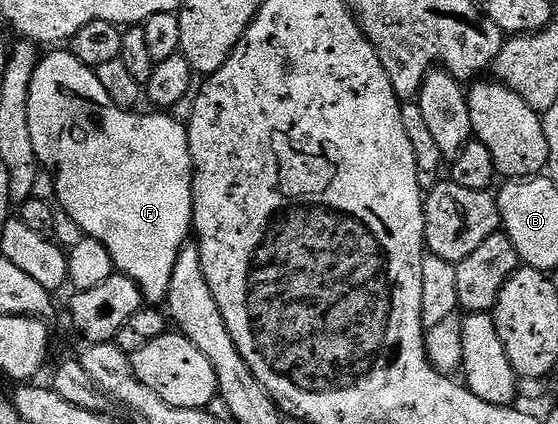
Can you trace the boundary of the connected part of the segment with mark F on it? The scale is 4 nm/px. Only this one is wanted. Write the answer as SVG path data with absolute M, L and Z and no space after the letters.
M50 51L47 53L50 54L47 57L45 54L39 60L36 71L32 75L30 94L26 104L28 107L28 131L32 131L32 147L36 147L39 166L43 170L49 171L53 176L54 192L61 212L67 213L72 219L76 219L76 223L85 236L104 243L104 247L108 247L108 255L112 255L115 270L125 277L131 277L140 287L143 298L151 306L161 306L168 295L168 283L172 283L172 267L176 267L176 259L182 248L191 240L194 228L194 157L190 153L190 134L187 126L166 111L125 113L114 102L113 95L106 90L105 83L98 78L99 74L89 65L80 63L80 59L76 59L68 51Z

